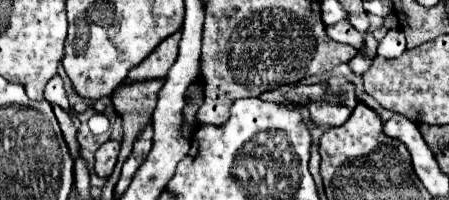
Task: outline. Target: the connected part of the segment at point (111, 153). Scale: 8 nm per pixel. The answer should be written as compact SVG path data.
M108 140L104 142L98 152L96 152L96 162L94 162L94 172L100 178L106 178L112 174L114 164L118 160L118 152L120 152L120 142L118 140Z

